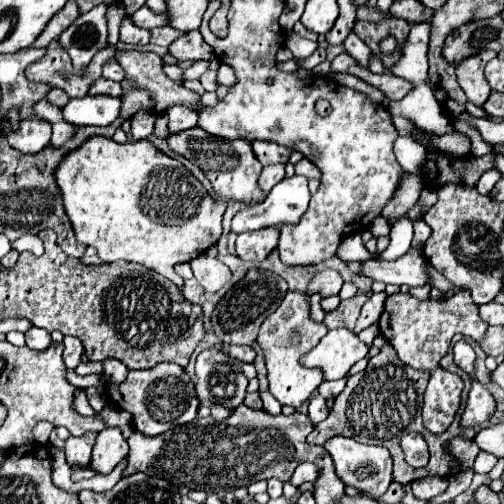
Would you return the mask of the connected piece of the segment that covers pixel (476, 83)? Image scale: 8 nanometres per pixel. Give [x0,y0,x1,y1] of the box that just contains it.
[456,50,496,106]

